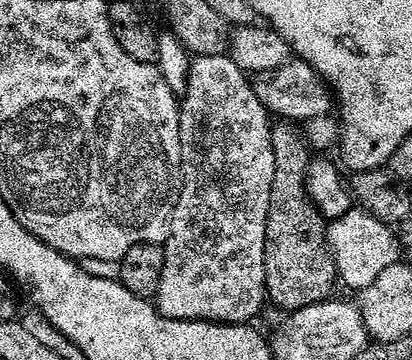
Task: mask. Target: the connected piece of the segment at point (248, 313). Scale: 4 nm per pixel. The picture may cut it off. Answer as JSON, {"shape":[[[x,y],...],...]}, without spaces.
{"shape":[[[218,53],[204,57],[192,56],[187,67],[187,84],[184,85],[179,101],[179,142],[181,143],[181,163],[183,164],[183,186],[177,203],[167,224],[167,240],[162,242],[163,266],[161,283],[157,287],[153,304],[162,317],[172,317],[182,321],[217,321],[228,325],[250,322],[262,307],[267,297],[265,283],[265,219],[269,211],[269,187],[273,183],[273,143],[271,142],[272,118],[266,107],[251,90],[248,74],[233,63],[230,55]]]}

